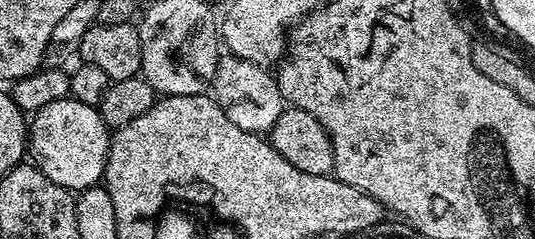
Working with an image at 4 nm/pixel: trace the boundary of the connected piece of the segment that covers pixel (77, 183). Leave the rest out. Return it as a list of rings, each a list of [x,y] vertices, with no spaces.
[[[72,96],[56,99],[56,103],[48,103],[48,107],[37,109],[29,122],[28,157],[40,172],[48,175],[48,179],[52,179],[52,183],[71,191],[90,189],[103,180],[111,136],[110,126],[104,123],[101,113],[95,106],[80,103]]]

